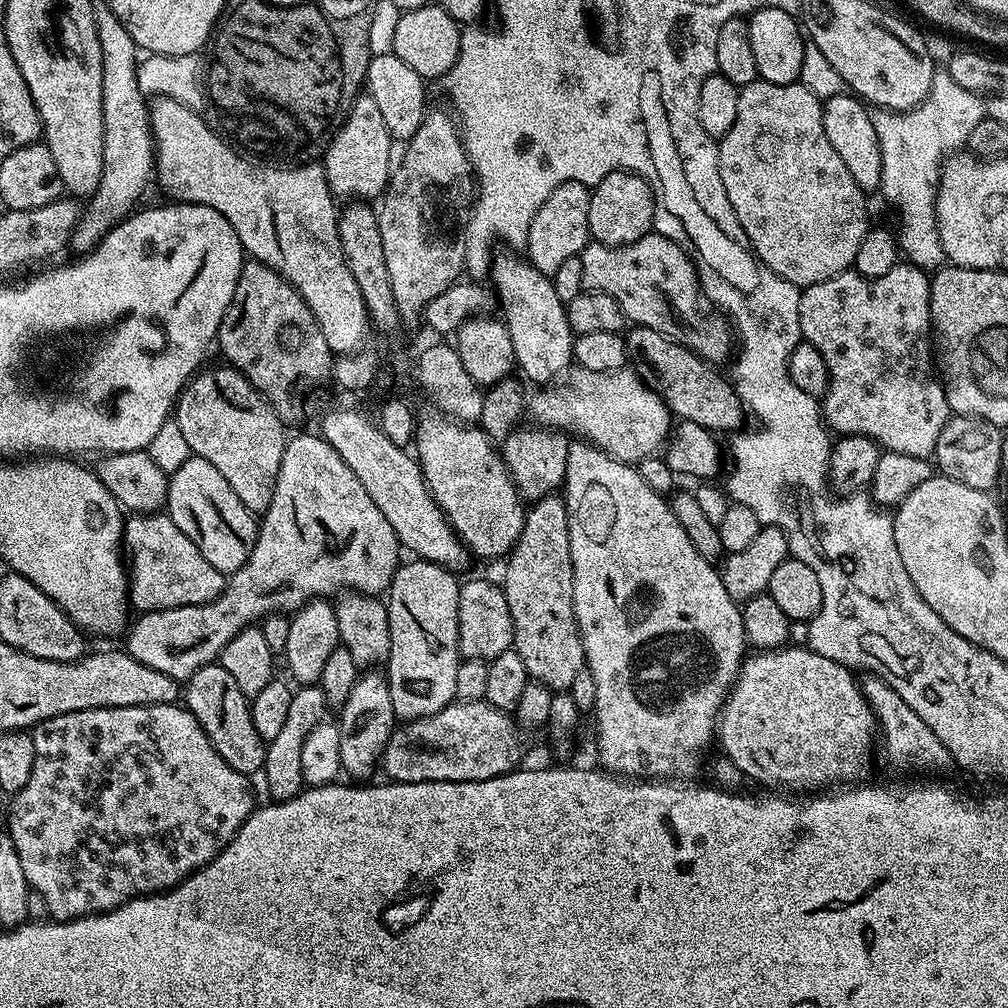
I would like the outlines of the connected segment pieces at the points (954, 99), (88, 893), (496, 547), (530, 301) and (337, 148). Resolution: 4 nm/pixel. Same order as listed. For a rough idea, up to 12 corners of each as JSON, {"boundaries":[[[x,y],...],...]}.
{"boundaries":[[[938,70],[909,112],[872,112],[907,263],[945,267],[936,186],[986,104]],[[179,703],[58,714],[6,834],[53,920],[167,892],[254,811]],[[439,410],[414,455],[452,528],[507,557],[526,504],[497,445]],[[512,250],[490,284],[516,368],[547,386],[574,360],[565,301]],[[357,95],[324,150],[328,187],[356,202],[384,195],[392,135]]]}

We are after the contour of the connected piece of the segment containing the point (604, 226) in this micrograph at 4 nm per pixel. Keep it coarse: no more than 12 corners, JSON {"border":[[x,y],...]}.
{"border":[[611,172],[591,189],[588,235],[629,244],[653,231],[652,187]]}

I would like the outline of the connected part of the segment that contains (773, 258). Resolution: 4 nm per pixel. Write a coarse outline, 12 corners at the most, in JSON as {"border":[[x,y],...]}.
{"border":[[804,84],[740,88],[726,198],[801,290],[856,263],[865,189]]}

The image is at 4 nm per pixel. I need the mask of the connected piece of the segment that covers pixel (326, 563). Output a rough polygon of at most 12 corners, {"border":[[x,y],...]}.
{"border":[[319,434],[284,445],[250,558],[126,651],[187,682],[273,612],[387,593],[402,545]]}

